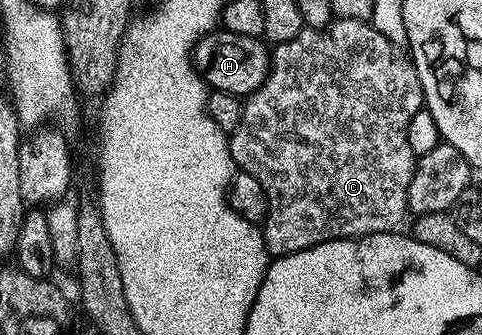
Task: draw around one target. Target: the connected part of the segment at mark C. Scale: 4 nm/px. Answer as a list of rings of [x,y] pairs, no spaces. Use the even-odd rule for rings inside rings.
[[[336,19],[320,31],[305,29],[298,33],[298,37],[294,37],[294,41],[275,44],[270,51],[266,81],[243,100],[242,106],[242,121],[238,129],[231,132],[228,148],[237,168],[250,173],[250,177],[258,177],[258,185],[262,185],[266,193],[268,216],[264,218],[262,230],[269,256],[298,253],[302,249],[310,249],[331,239],[359,239],[362,235],[377,235],[383,231],[395,232],[399,228],[396,226],[403,221],[409,210],[408,190],[418,158],[409,141],[410,121],[414,120],[414,115],[424,107],[424,90],[418,81],[411,54],[405,53],[397,44],[382,37],[382,33],[378,33],[378,29],[374,29],[371,22]]]

